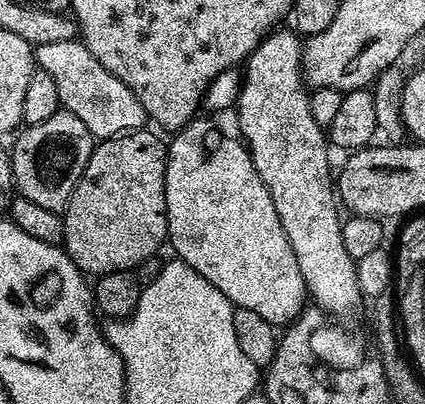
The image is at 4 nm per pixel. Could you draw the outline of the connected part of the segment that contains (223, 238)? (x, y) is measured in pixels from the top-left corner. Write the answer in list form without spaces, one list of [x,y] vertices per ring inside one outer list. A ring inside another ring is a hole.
[[[202,117],[192,119],[186,127],[174,132],[172,139],[175,140],[170,140],[167,149],[167,168],[165,169],[167,243],[169,247],[175,250],[172,252],[178,259],[185,261],[185,265],[197,269],[197,273],[201,273],[201,277],[205,277],[205,281],[209,281],[209,285],[221,289],[223,296],[235,307],[253,309],[253,313],[258,313],[261,317],[265,317],[265,321],[269,321],[273,325],[280,325],[279,323],[287,325],[298,319],[304,310],[305,304],[303,304],[303,299],[306,300],[308,298],[307,286],[301,277],[301,269],[297,269],[297,257],[293,257],[293,245],[289,245],[289,237],[281,225],[281,217],[277,217],[277,209],[273,205],[271,191],[265,185],[265,181],[261,181],[261,177],[255,168],[255,162],[251,160],[250,150],[234,134],[232,135],[226,135],[225,132],[218,131],[209,120],[202,119]]]

